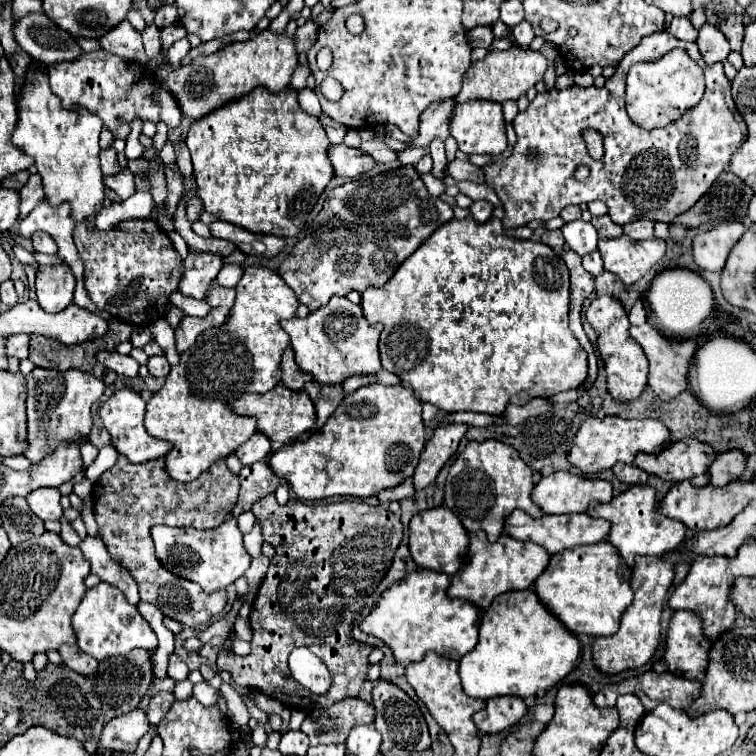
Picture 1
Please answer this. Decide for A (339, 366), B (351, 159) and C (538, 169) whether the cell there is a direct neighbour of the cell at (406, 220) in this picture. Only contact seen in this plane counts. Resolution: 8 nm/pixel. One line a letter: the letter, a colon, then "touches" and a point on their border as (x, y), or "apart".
A: touches (328, 302)
B: touches (352, 179)
C: apart

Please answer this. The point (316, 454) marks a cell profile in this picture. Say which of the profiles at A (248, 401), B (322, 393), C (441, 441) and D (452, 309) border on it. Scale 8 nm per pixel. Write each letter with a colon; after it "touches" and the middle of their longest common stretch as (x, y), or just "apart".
A: touches (286, 442)
B: touches (329, 415)
C: touches (420, 454)
D: touches (413, 392)

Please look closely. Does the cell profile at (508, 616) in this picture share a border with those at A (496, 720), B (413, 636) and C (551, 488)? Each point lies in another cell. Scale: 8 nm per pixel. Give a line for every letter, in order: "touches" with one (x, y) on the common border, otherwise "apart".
A: touches (505, 695)
B: touches (477, 638)
C: apart

